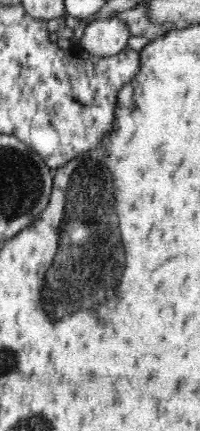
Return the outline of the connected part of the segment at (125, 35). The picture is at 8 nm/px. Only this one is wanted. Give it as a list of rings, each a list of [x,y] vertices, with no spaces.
[[[120,18],[97,20],[86,24],[77,45],[91,55],[111,57],[128,47],[131,35],[130,27]]]

